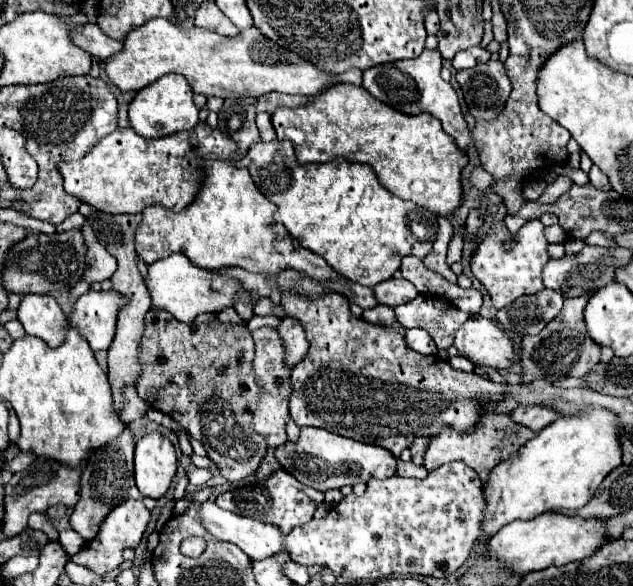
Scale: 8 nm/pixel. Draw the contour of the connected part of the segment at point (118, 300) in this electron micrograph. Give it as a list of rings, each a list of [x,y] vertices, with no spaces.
[[[88,290],[76,300],[68,320],[88,340],[92,350],[108,350],[116,334],[118,314],[126,304],[128,298],[114,290]]]

